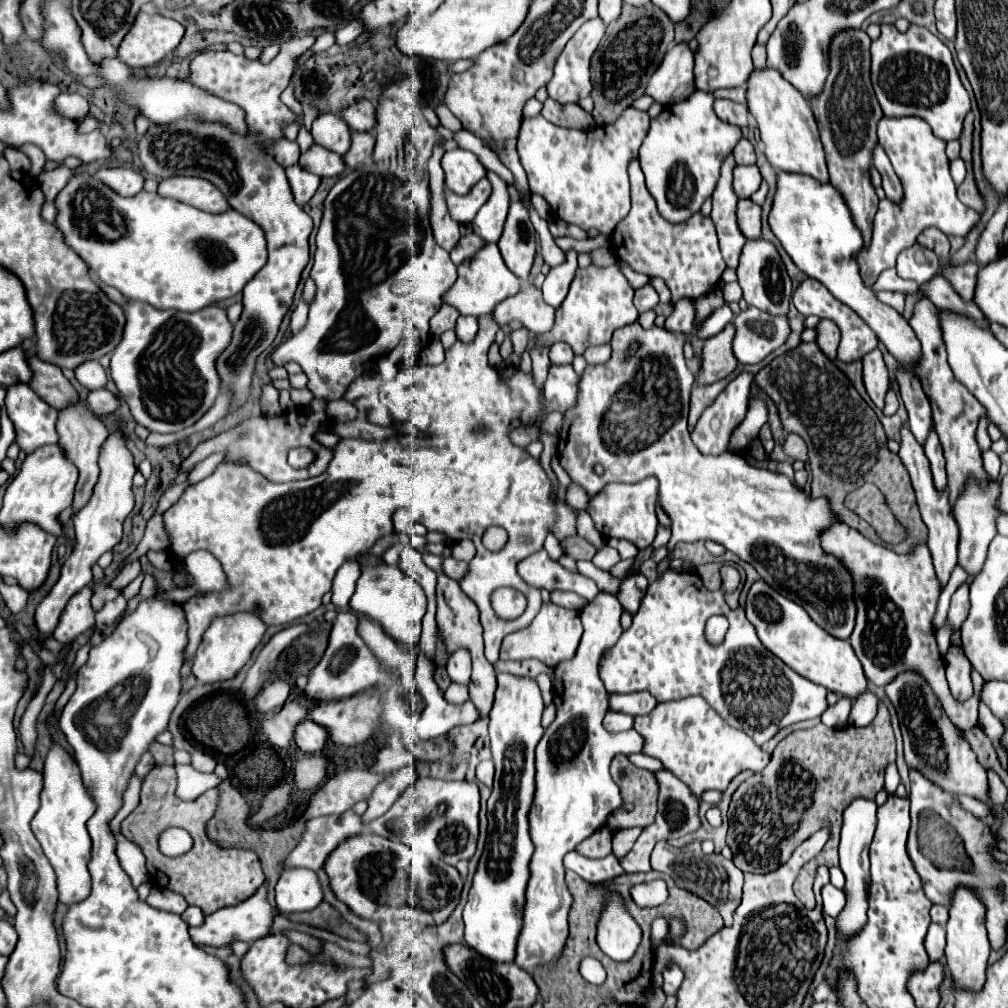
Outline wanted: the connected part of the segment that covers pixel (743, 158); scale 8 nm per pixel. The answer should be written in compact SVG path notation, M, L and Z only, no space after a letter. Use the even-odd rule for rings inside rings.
M740 139L738 145L734 147L732 155L736 157L738 165L754 165L756 163L756 153L754 153L754 145L748 139Z

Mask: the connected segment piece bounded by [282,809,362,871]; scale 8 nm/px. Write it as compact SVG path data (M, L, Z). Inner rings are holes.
M352 809L340 813L340 815L326 815L310 819L302 841L298 847L284 859L282 869L290 867L304 867L318 871L328 861L328 855L344 841L354 835L360 835L362 823L360 815L356 815Z

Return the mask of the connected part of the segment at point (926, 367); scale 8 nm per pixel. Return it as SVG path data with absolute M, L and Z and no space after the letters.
M922 297L916 303L910 325L922 343L922 359L914 375L922 381L922 387L932 403L934 427L936 427L936 433L940 437L944 457L946 457L950 503L954 503L970 475L974 475L976 479L990 479L982 467L982 453L976 443L976 427L978 427L980 417L986 415L986 411L984 411L984 405L960 381L954 379L954 373L946 361L944 337L942 337L942 327L940 327L940 309L928 303L928 297Z

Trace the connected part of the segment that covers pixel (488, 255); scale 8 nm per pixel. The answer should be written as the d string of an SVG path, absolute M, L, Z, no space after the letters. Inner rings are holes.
M488 243L484 245L474 257L466 259L464 263L458 265L458 279L454 283L454 287L450 287L444 293L442 303L454 307L460 315L472 315L472 317L482 317L488 315L496 303L500 303L506 297L512 297L520 291L520 279L516 279L516 275L512 275L512 271L508 271L498 245L496 243Z

